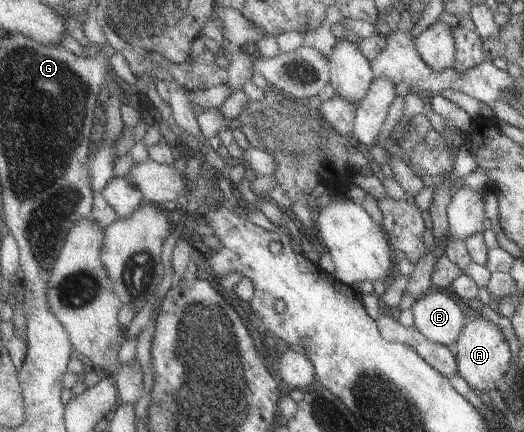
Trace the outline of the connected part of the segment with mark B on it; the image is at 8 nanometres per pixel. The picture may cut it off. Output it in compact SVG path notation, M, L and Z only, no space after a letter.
M432 290L411 309L415 324L429 340L453 346L465 326L466 317L457 300L439 290Z

